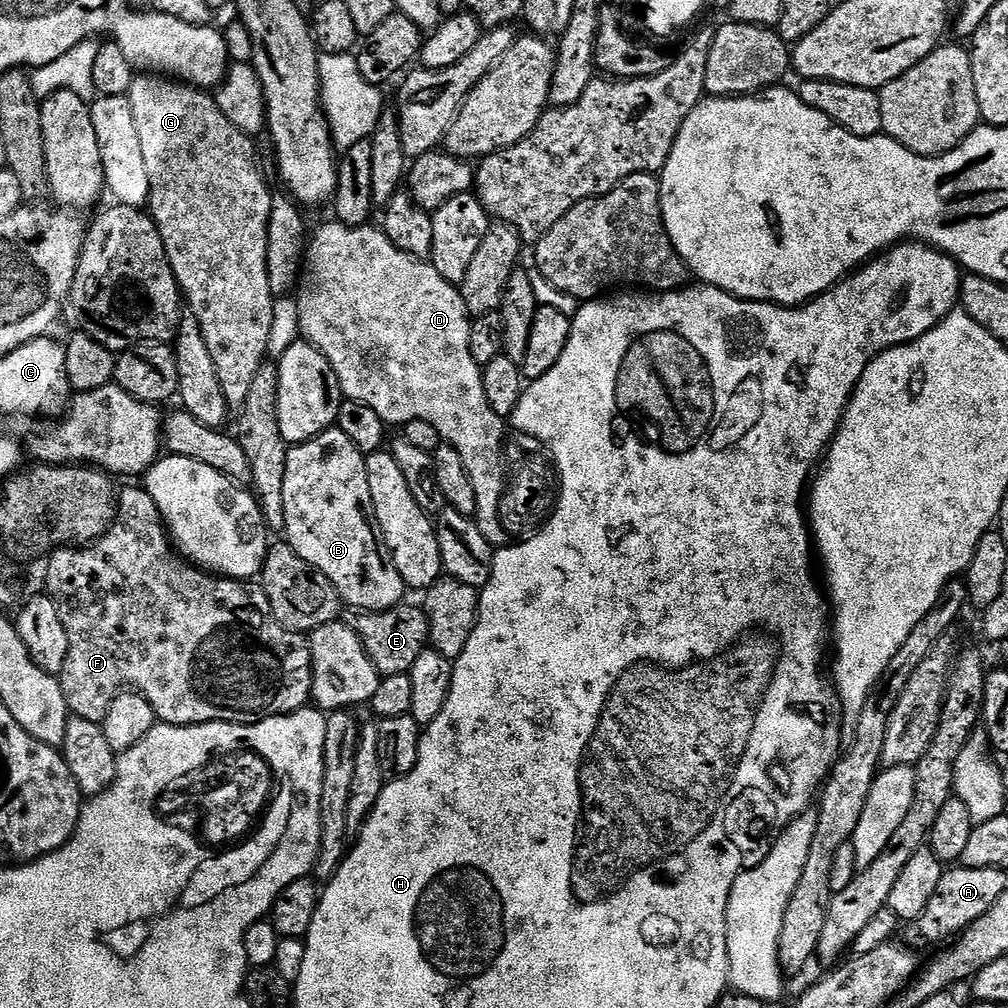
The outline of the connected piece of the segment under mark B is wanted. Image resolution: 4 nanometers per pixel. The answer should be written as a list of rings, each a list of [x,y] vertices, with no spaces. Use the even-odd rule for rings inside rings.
[[[335,426],[327,428],[322,434],[318,434],[312,440],[307,440],[304,444],[293,444],[289,447],[286,458],[286,482],[282,482],[282,502],[284,503],[283,535],[286,537],[286,543],[306,562],[313,564],[322,574],[326,574],[326,578],[330,578],[330,582],[336,587],[336,593],[345,605],[353,604],[356,608],[365,608],[365,613],[371,614],[395,609],[396,605],[405,599],[406,585],[402,574],[398,574],[394,566],[392,551],[389,550],[388,543],[384,540],[384,531],[374,523],[376,511],[370,494],[370,482],[366,478],[365,453],[360,452],[358,446],[354,446],[354,442],[350,442],[350,438],[346,438],[346,434],[342,434],[340,428]]]

